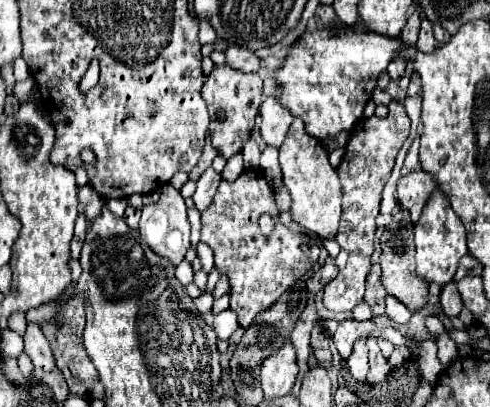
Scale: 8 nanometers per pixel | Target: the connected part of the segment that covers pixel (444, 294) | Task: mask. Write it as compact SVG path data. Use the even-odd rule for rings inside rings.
M447 283L447 287L441 289L441 307L445 311L447 317L457 317L463 303L461 303L461 297L459 297L459 291L457 291L457 283Z

